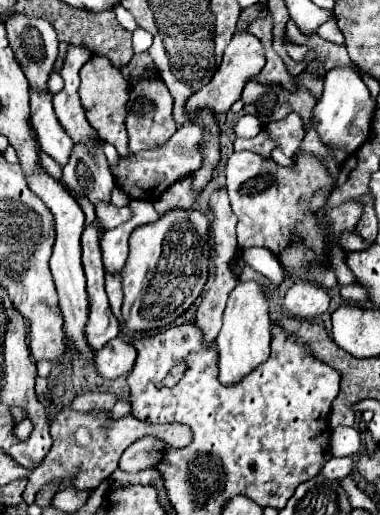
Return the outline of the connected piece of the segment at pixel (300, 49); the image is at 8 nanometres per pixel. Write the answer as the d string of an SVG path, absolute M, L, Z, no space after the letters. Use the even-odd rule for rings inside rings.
M284 32L284 42L286 42L286 46L288 46L288 56L294 60L294 62L304 62L304 58L306 58L306 54L308 54L308 48L306 46L292 46L292 42L286 38L286 32Z

